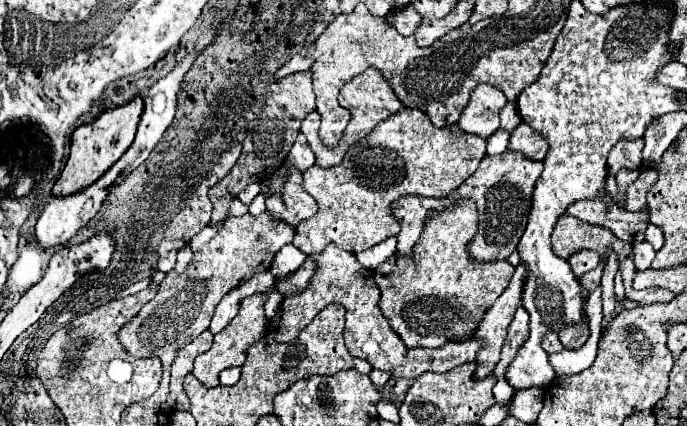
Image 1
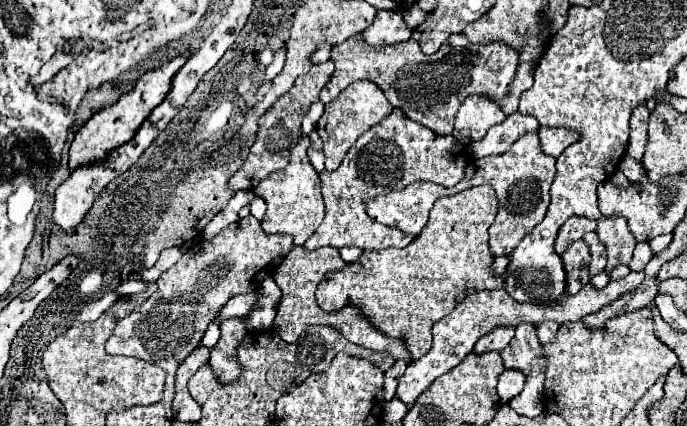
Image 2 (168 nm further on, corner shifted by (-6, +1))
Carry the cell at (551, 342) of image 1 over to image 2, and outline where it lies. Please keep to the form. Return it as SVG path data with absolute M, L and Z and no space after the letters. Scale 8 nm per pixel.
M540 322L540 324L536 324L536 334L538 334L538 340L542 344L552 342L556 332L558 332L558 324L556 322Z

